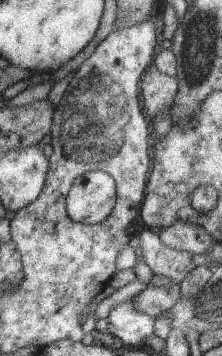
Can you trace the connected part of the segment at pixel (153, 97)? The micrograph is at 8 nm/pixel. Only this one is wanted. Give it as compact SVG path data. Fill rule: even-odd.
M156 66L148 68L143 77L144 109L152 113L152 117L156 111L160 116L166 114L173 104L178 86L176 77L158 71Z

